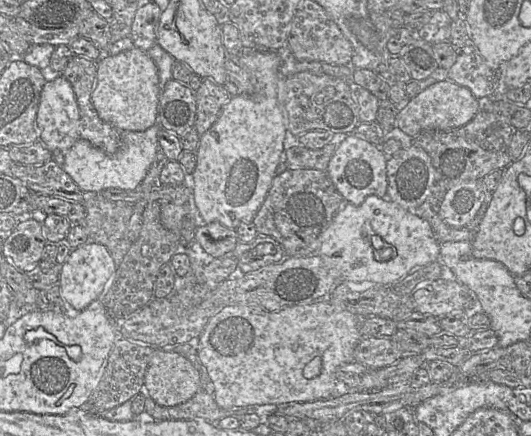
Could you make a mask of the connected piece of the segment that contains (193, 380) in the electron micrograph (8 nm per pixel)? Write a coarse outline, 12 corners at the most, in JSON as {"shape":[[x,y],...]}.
{"shape":[[154,349],[144,385],[159,405],[192,398],[200,374],[174,349]]}

